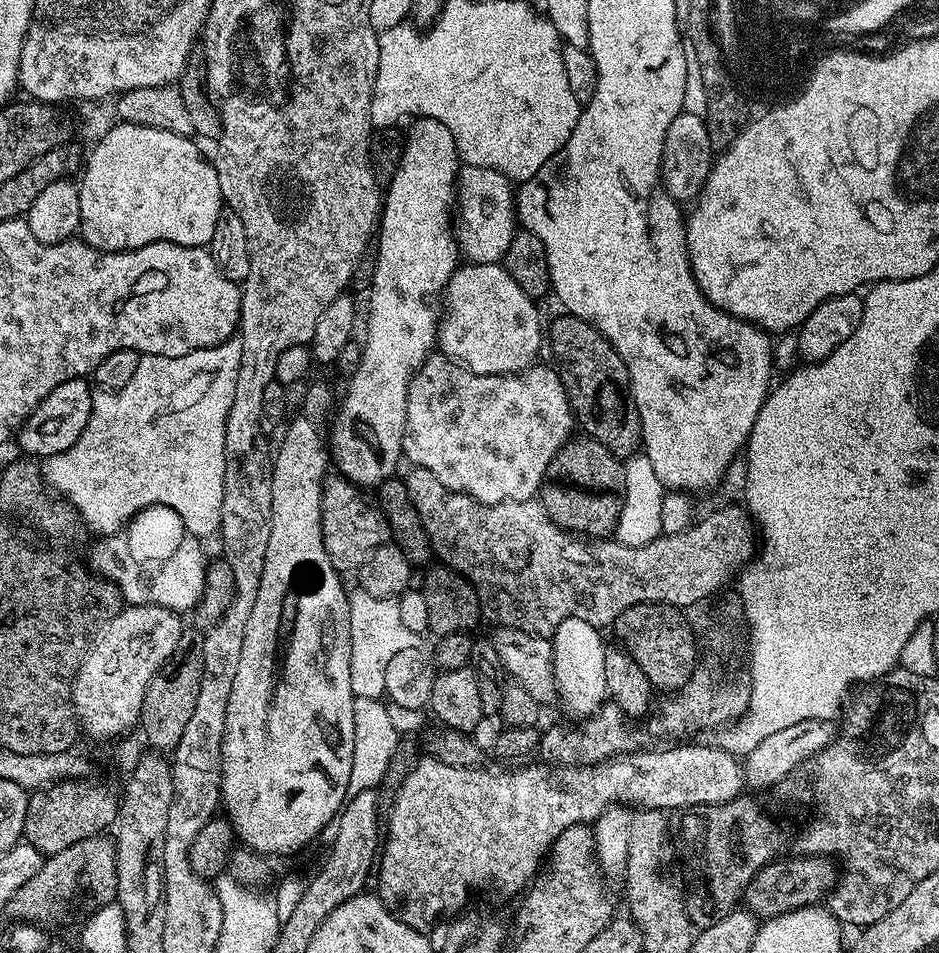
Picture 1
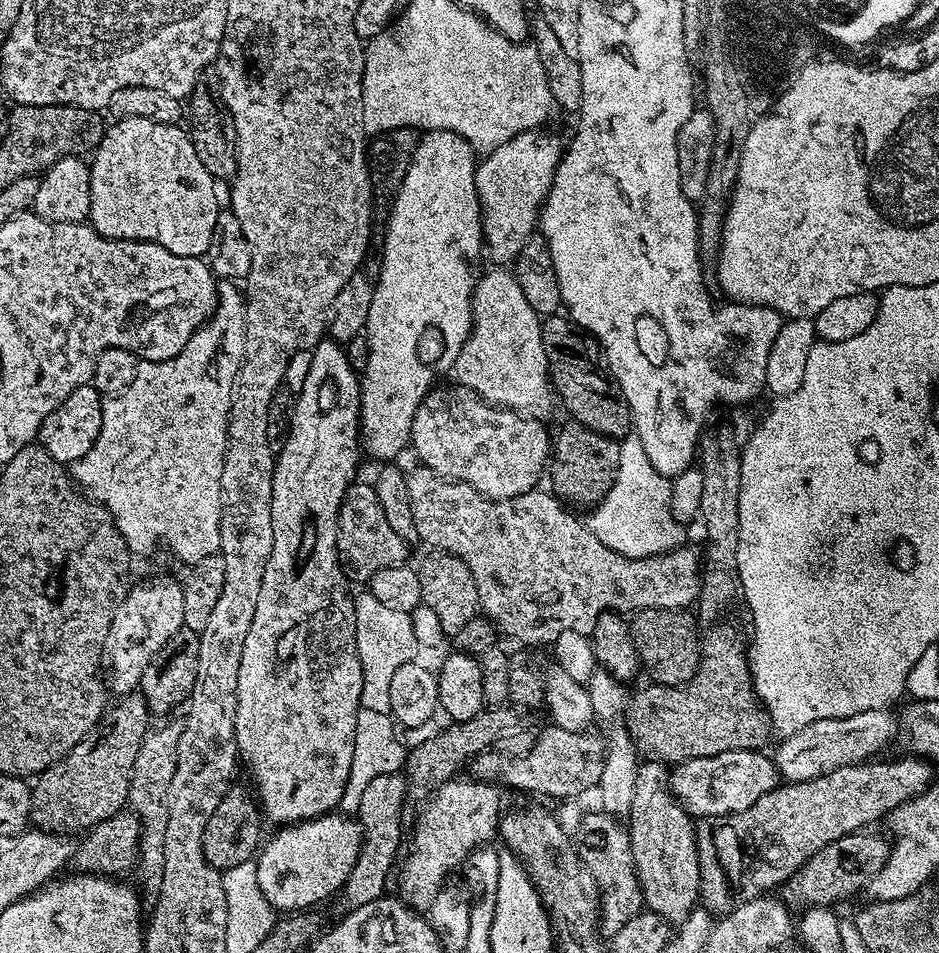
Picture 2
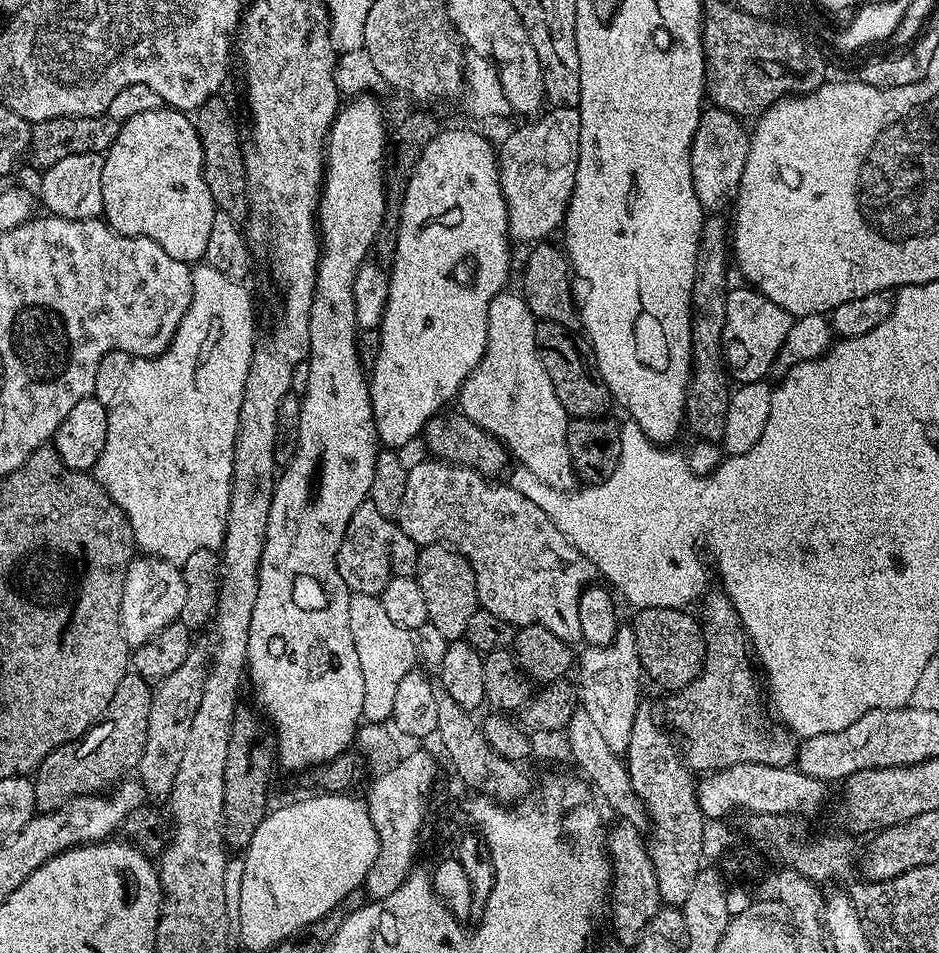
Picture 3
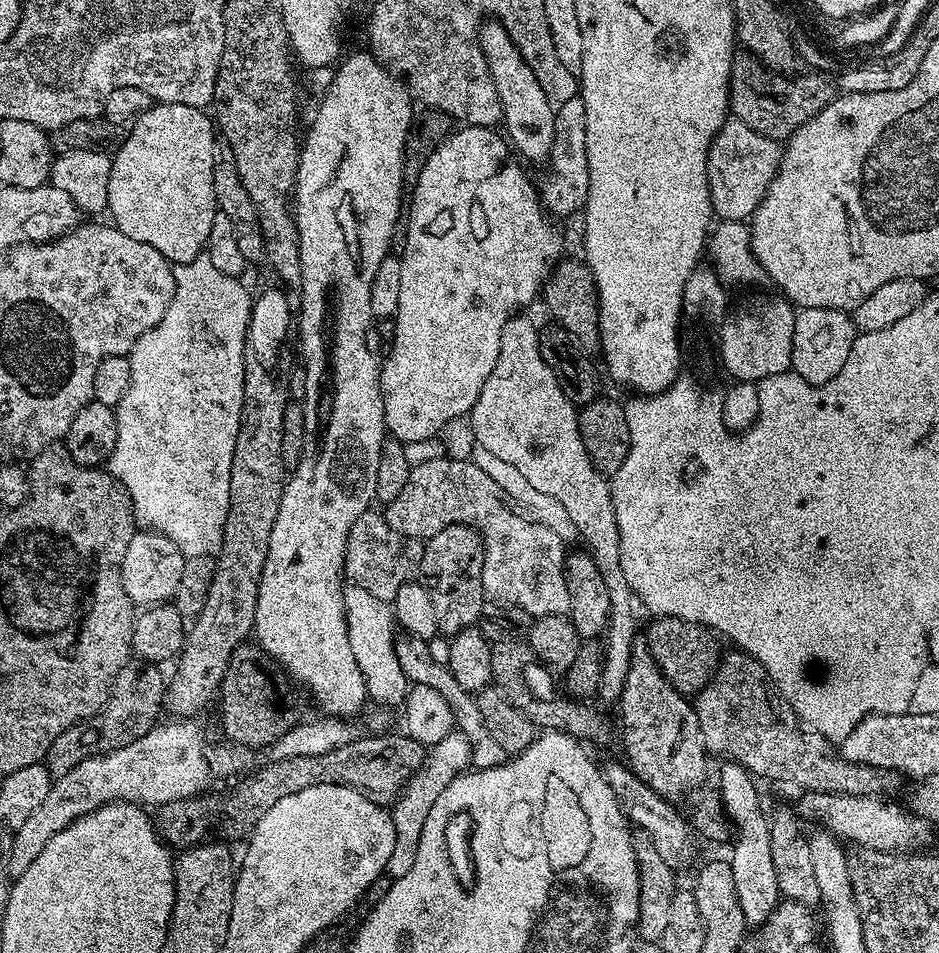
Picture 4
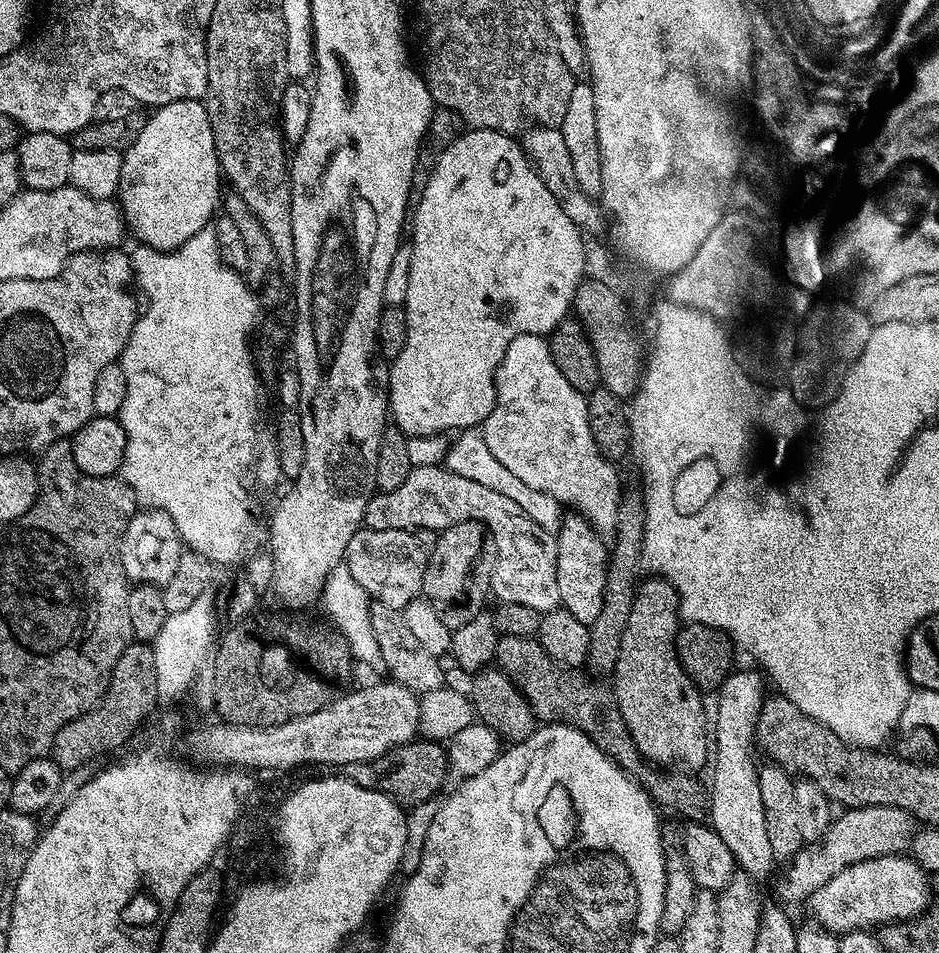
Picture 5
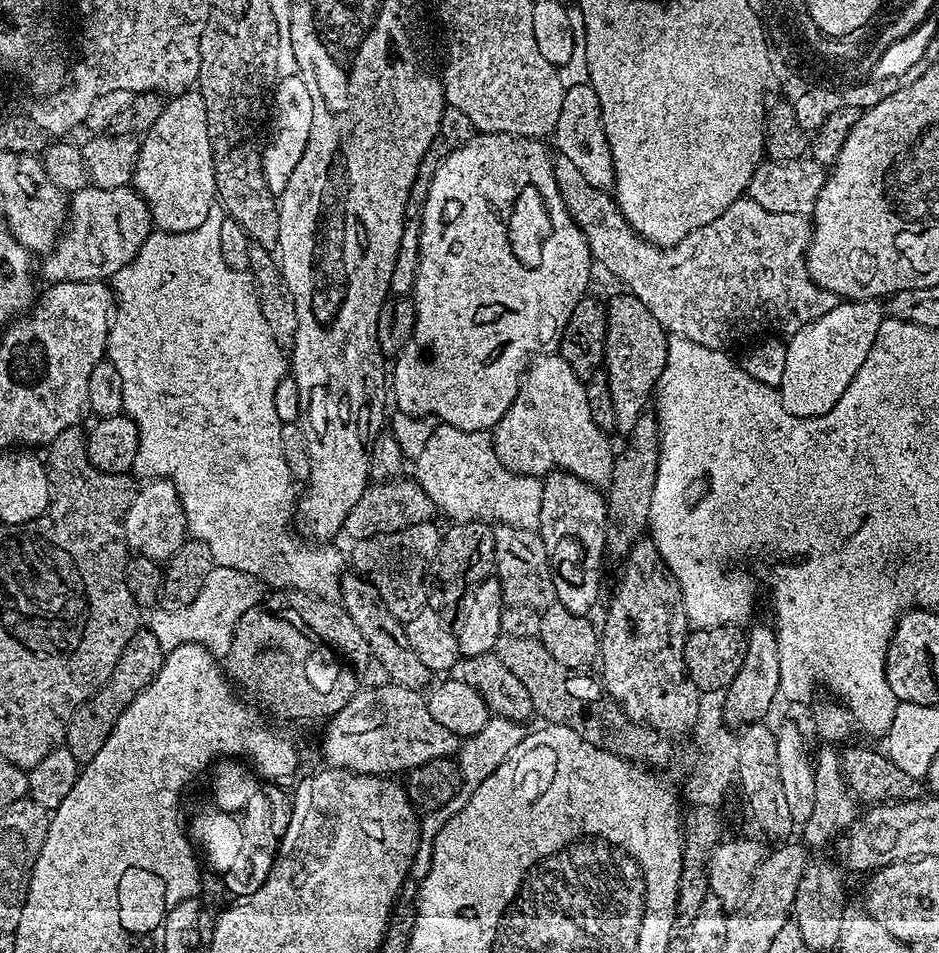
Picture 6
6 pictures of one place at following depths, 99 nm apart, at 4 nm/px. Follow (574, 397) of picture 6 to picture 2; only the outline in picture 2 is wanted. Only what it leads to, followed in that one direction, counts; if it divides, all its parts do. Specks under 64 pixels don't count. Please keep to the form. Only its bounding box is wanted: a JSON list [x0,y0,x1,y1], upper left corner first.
[452,266,638,818]

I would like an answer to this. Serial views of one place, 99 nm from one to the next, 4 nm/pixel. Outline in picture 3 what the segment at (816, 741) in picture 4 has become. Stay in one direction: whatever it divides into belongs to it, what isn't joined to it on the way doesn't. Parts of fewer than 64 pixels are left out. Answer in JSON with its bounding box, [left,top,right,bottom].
[667,590,797,773]

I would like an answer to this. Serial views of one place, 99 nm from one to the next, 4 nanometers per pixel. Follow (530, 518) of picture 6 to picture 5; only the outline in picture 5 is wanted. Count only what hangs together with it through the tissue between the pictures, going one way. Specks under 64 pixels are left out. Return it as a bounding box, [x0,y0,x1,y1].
[446,430,562,533]

